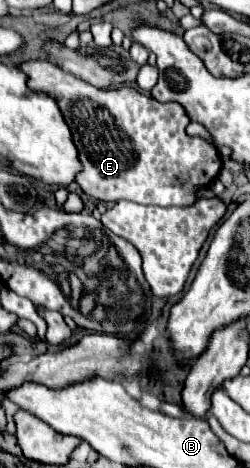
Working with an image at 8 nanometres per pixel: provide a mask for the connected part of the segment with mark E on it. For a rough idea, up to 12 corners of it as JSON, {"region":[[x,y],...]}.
{"region":[[22,62],[90,198],[186,206],[220,174],[178,102]]}

